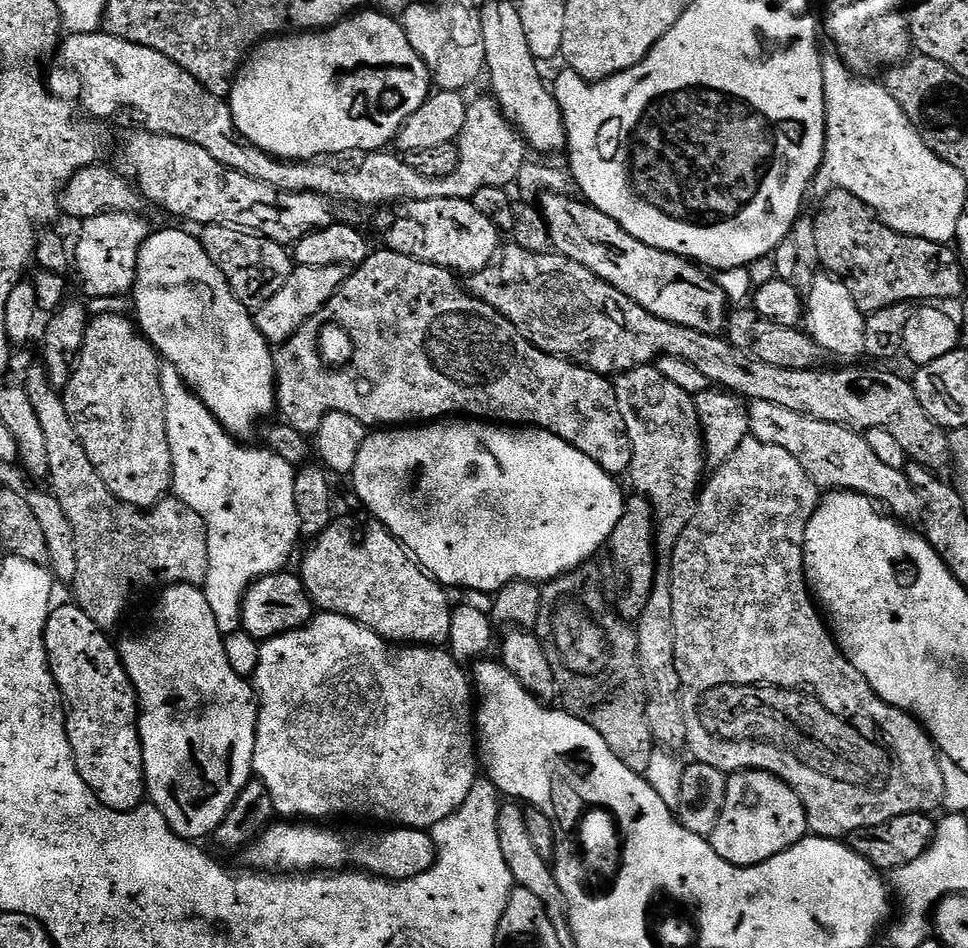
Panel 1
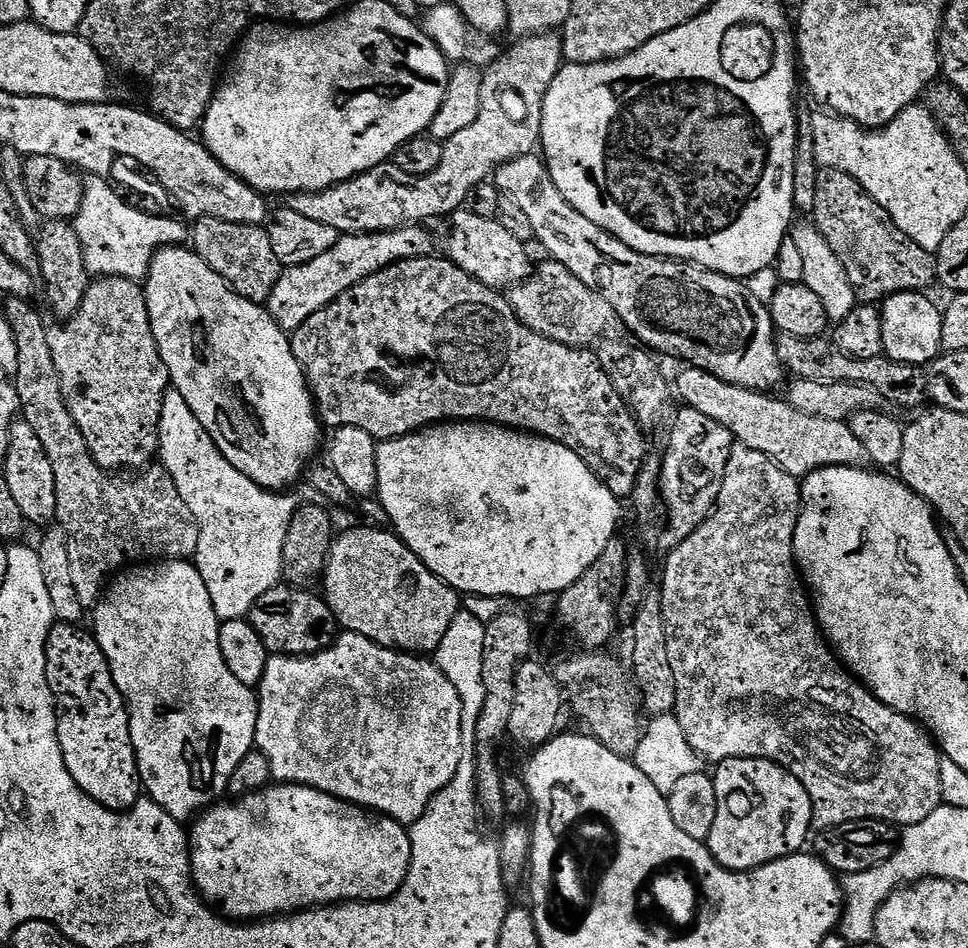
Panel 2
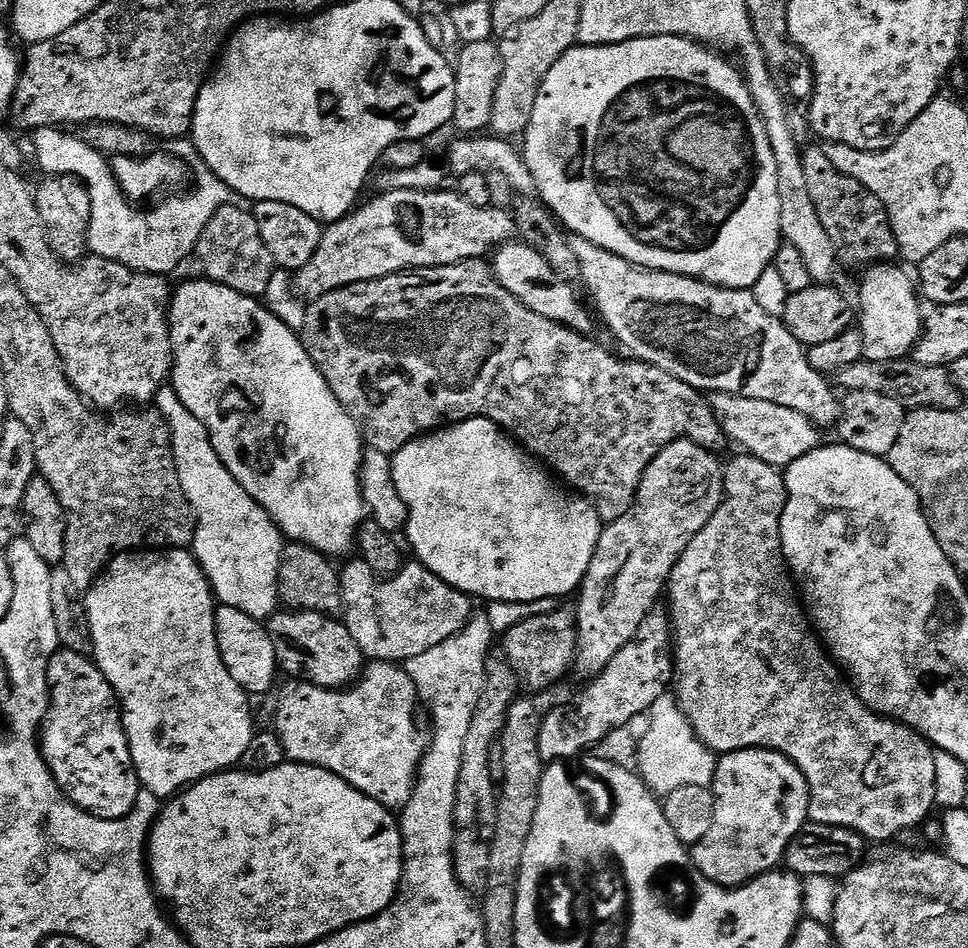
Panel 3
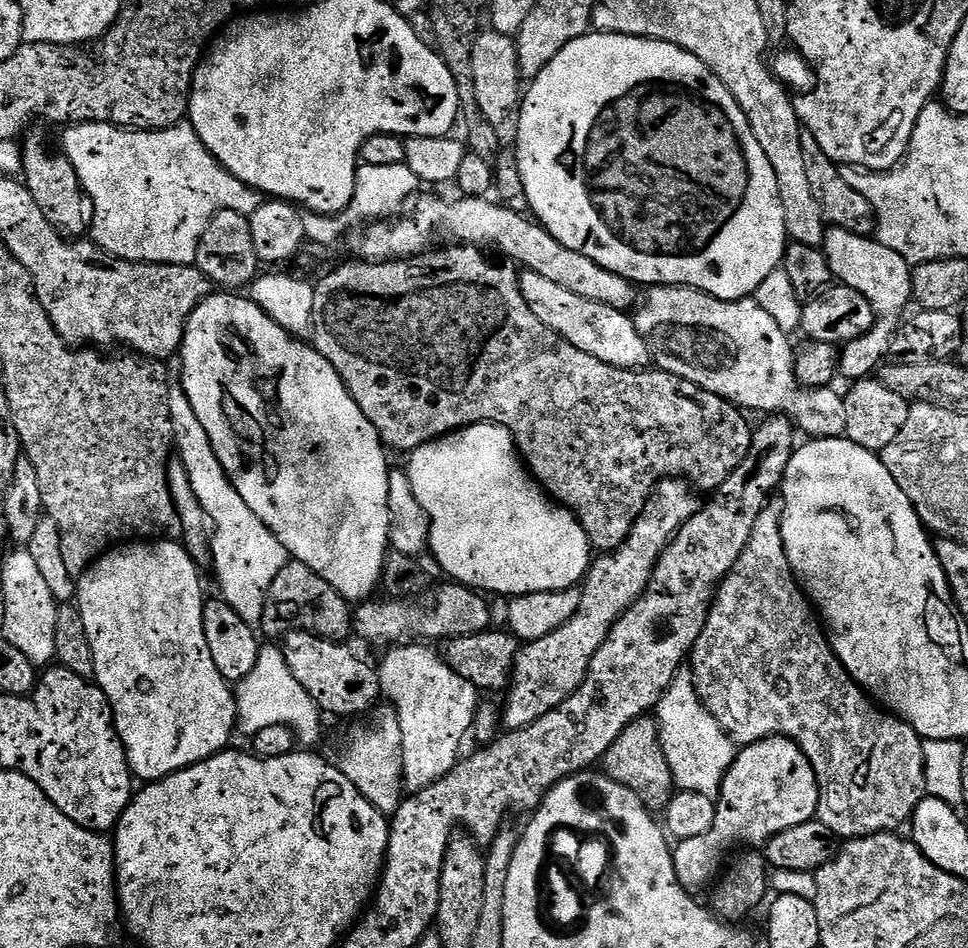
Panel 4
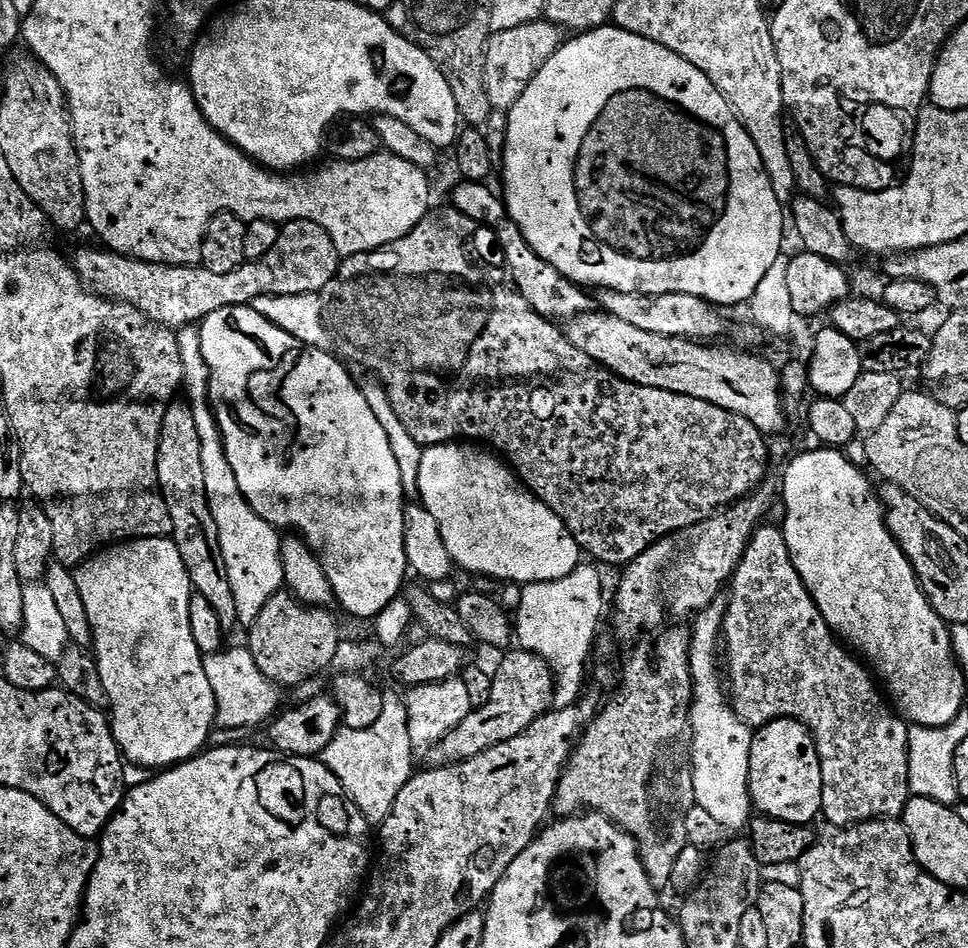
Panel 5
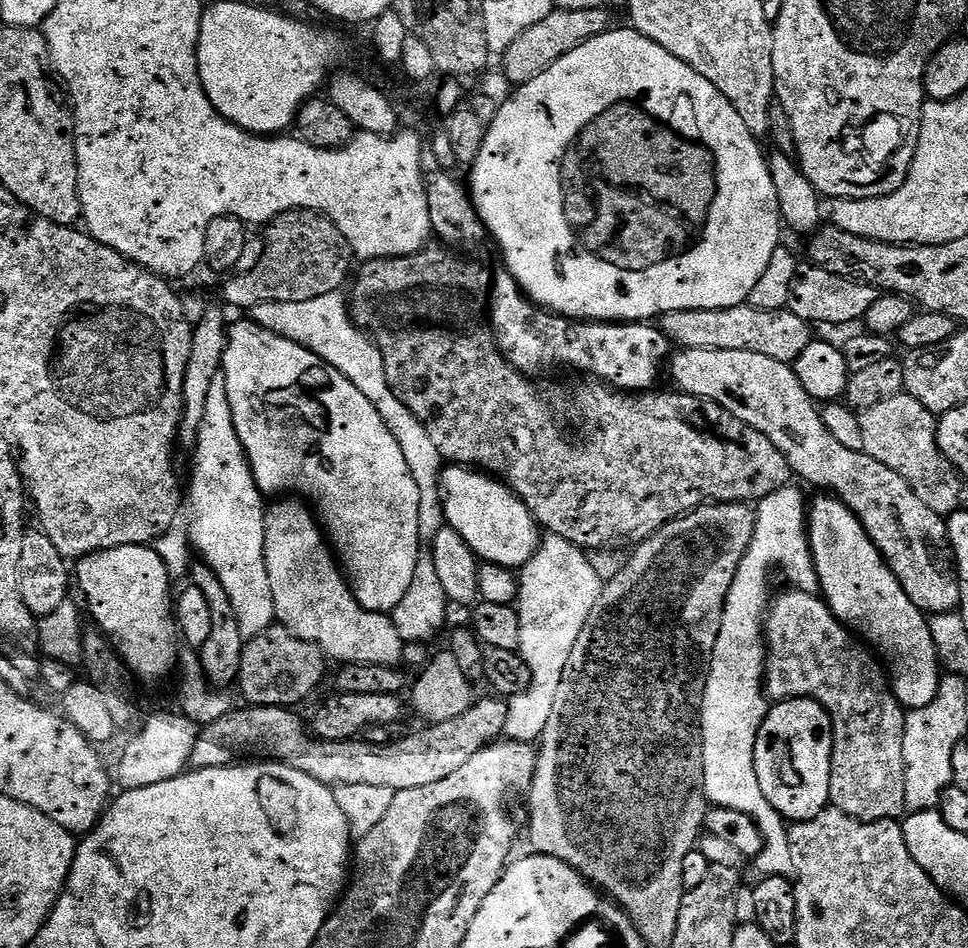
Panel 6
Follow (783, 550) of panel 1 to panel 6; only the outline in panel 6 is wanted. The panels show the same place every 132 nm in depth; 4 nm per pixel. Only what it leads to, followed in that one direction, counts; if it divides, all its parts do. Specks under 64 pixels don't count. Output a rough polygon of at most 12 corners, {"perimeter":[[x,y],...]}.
{"perimeter":[[819,595],[766,613],[764,691],[832,719],[830,804],[905,815],[906,709]]}

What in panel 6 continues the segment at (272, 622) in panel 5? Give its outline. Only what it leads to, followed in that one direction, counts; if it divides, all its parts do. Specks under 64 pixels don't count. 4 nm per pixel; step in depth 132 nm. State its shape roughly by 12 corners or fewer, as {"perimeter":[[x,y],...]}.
{"perimeter":[[273,626],[242,650],[249,705],[292,708],[324,680],[326,657]]}

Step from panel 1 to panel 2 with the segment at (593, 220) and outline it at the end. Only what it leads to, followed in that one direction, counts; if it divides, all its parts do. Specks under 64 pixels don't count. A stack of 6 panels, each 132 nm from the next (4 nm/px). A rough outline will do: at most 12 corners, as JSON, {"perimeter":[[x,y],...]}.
{"perimeter":[[539,155],[496,169],[533,237],[645,349],[785,383],[769,305],[578,214]]}

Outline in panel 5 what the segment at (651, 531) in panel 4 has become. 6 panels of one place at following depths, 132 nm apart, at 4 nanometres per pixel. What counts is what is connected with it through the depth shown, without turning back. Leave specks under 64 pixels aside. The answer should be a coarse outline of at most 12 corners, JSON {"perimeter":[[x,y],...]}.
{"perimeter":[[509,651],[493,697],[427,749],[445,768],[510,742],[554,704],[549,661]]}

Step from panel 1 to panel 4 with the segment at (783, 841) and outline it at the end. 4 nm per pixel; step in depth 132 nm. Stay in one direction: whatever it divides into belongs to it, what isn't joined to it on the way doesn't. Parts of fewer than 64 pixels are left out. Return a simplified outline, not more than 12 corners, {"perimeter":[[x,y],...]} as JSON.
{"perimeter":[[784,736],[743,745],[714,826],[672,848],[689,894],[716,856],[817,819],[814,766]]}

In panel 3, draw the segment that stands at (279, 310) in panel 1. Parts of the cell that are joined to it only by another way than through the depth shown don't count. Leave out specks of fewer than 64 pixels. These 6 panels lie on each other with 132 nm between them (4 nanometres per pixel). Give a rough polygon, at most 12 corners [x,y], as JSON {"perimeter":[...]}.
{"perimeter":[[384,190],[327,225],[294,283],[311,302],[517,239],[509,209]]}

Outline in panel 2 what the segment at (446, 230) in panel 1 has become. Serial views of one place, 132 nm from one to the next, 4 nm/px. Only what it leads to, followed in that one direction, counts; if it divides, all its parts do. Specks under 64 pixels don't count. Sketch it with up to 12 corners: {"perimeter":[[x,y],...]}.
{"perimeter":[[453,212],[447,259],[487,288],[531,276],[525,241],[499,219]]}

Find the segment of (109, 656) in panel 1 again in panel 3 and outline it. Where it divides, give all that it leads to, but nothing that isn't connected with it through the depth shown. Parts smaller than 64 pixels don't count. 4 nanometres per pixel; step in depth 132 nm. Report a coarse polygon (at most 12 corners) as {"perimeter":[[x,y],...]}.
{"perimeter":[[83,652],[50,658],[42,751],[56,785],[120,820],[142,785],[116,692]]}

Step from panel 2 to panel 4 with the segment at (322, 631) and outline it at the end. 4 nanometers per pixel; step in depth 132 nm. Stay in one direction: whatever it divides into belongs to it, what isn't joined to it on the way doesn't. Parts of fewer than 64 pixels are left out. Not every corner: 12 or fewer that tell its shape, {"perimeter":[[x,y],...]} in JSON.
{"perimeter":[[310,630],[283,637],[288,668],[325,715],[381,699],[379,671]]}

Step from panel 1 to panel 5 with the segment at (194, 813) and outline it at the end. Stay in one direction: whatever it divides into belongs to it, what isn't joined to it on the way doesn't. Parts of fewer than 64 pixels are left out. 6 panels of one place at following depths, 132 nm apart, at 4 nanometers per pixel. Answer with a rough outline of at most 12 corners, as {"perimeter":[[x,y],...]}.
{"perimeter":[[162,536],[74,571],[123,759],[205,751],[194,589]]}

